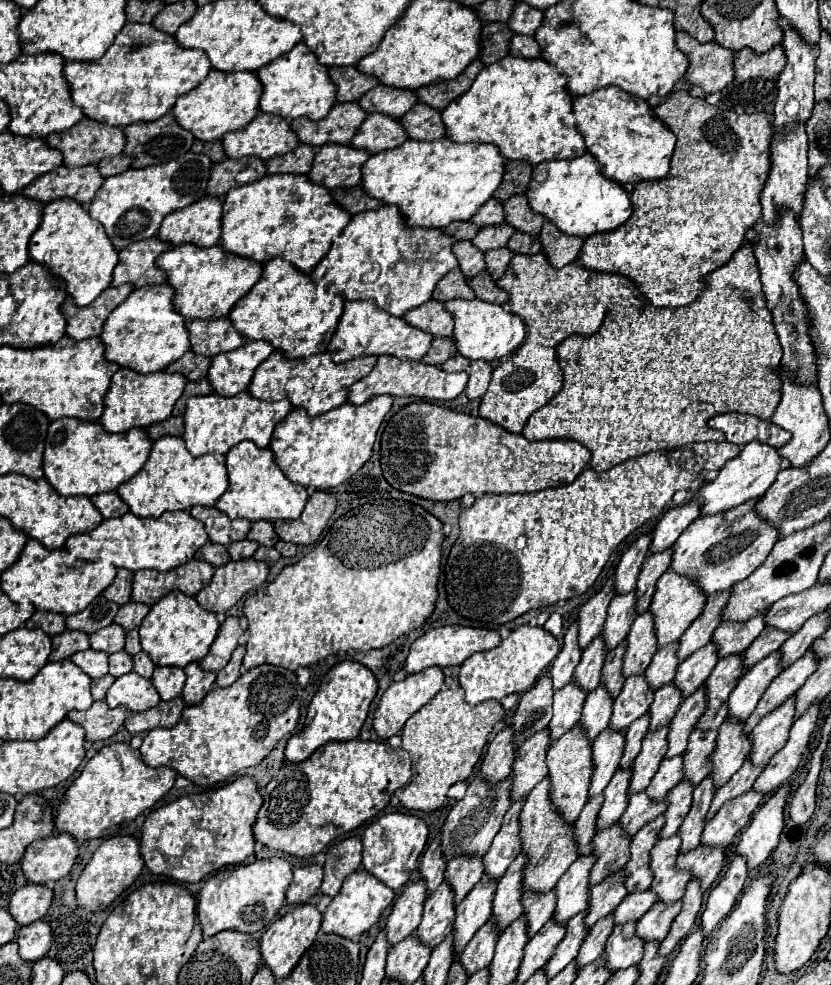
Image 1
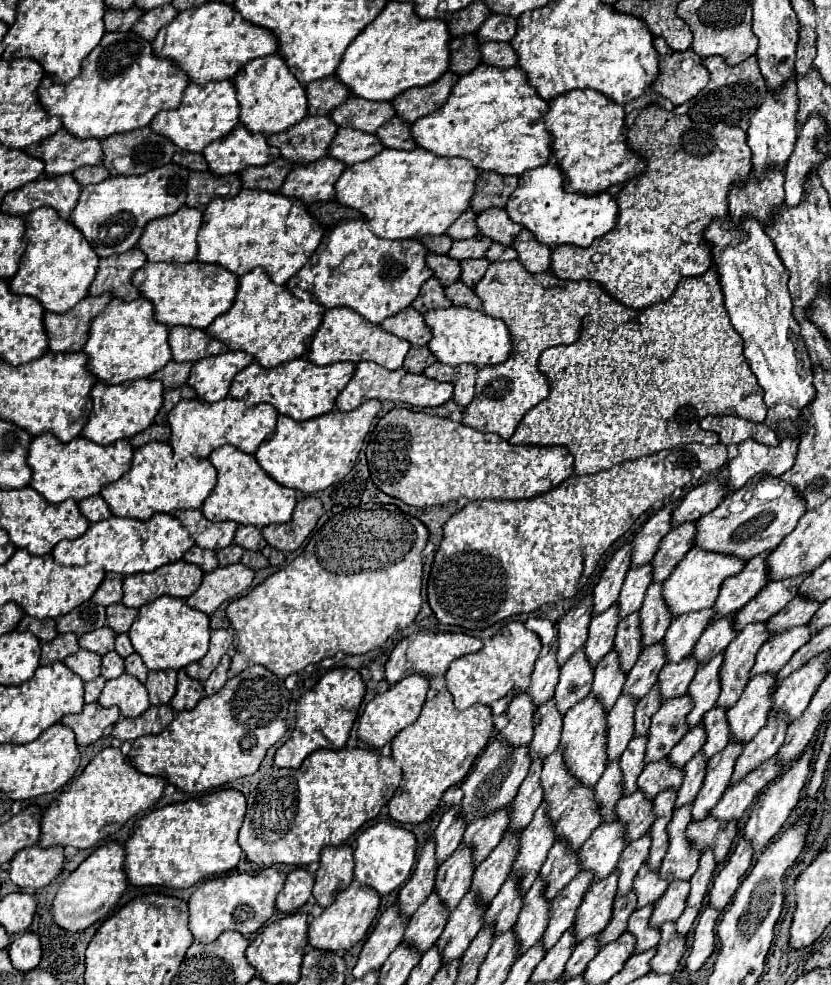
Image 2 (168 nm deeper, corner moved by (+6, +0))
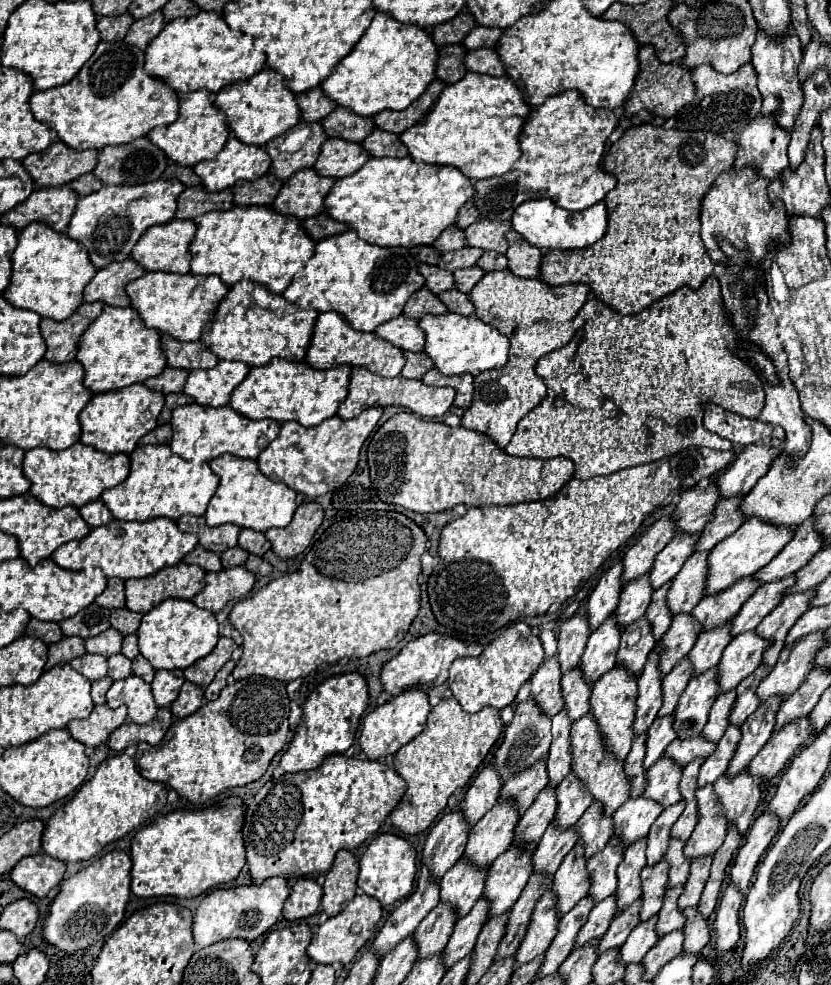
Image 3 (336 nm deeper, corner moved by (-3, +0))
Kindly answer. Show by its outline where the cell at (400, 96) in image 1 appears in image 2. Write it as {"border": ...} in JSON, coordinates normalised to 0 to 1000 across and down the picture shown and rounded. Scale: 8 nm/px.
{"border":[[[420,97],[420,102],[401,110],[396,120],[408,130],[425,130],[449,136],[458,126],[473,120],[473,108],[468,104],[444,104]]]}

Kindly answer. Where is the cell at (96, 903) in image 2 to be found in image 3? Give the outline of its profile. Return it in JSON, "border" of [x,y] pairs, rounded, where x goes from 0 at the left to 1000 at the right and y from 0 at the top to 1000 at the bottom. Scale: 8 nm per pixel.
{"border":[[[135,863],[99,881],[94,887],[79,891],[72,908],[60,920],[60,928],[53,938],[53,954],[77,966],[91,966],[106,962],[116,954],[130,952],[147,936],[156,914],[156,883],[156,869],[149,863]]]}

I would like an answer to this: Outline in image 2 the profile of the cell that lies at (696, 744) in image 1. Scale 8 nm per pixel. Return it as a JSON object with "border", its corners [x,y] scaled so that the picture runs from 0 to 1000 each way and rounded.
{"border":[[[868,717],[856,719],[846,727],[846,735],[851,741],[851,753],[846,757],[846,763],[851,770],[856,770],[863,763],[868,763],[868,759],[872,759],[880,749],[880,741],[875,733],[875,719],[868,719]]]}

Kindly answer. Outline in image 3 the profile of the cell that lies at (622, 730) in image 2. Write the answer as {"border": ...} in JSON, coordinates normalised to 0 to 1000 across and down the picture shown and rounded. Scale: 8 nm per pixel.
{"border":[[[792,658],[780,666],[775,682],[768,688],[768,709],[765,709],[765,729],[763,729],[763,747],[770,747],[787,733],[789,723],[797,717],[797,684],[792,680]]]}

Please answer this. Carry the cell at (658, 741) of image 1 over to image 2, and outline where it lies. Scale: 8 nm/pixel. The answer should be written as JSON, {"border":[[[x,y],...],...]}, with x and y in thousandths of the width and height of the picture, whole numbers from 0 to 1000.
{"border":[[[829,705],[815,707],[810,711],[800,711],[795,715],[795,719],[783,731],[776,776],[800,770],[810,761],[810,757],[829,743],[827,725],[832,721],[834,721],[834,713]]]}

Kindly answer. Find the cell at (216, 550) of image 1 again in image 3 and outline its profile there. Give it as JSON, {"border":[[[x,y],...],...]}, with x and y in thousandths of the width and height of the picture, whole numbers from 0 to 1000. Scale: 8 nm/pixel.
{"border":[[[236,554],[224,566],[221,566],[224,573],[238,573],[243,579],[253,581],[253,579],[267,579],[267,569],[262,562],[243,556],[243,554]]]}

